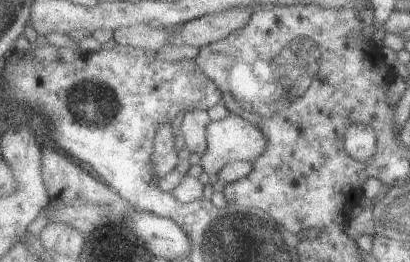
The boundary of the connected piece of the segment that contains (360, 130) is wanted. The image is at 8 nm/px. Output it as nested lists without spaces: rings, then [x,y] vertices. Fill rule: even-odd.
[[[354,123],[346,135],[346,145],[354,159],[361,162],[373,160],[379,148],[378,131],[366,123]]]

